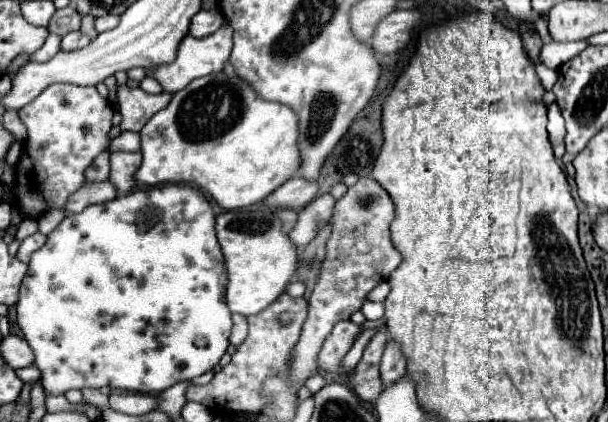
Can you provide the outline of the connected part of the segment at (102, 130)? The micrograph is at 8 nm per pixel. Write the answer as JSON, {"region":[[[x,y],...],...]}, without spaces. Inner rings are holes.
{"region":[[[52,84],[42,90],[30,104],[18,110],[22,124],[28,130],[24,152],[16,164],[16,200],[20,214],[24,218],[34,218],[54,208],[64,210],[68,198],[80,190],[86,182],[86,170],[92,160],[108,150],[110,146],[110,130],[112,130],[112,116],[114,108],[106,98],[98,94],[94,86],[74,86],[74,84]]]}

